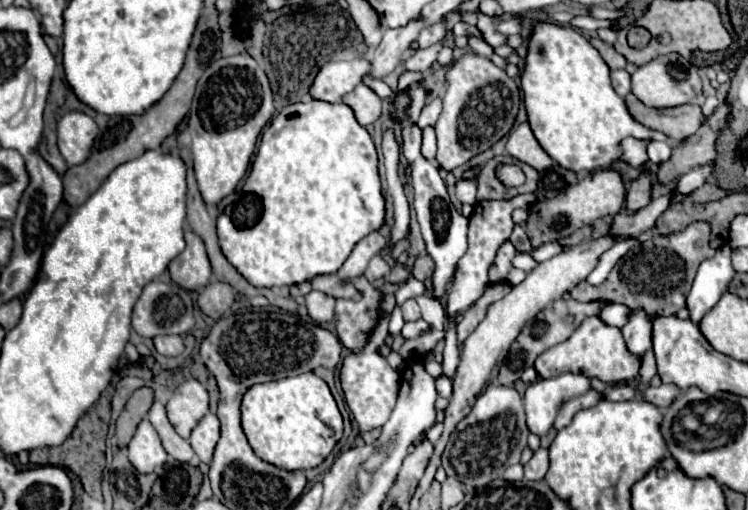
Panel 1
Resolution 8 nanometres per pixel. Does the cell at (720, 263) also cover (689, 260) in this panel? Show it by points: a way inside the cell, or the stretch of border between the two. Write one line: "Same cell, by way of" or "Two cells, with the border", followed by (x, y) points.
Two cells, with the border (687, 306), (686, 297), (689, 295), (698, 267), (702, 261), (710, 259), (710, 257), (715, 255), (715, 249)

